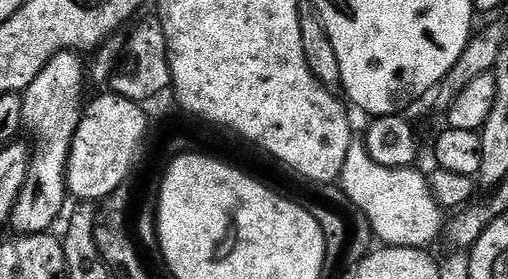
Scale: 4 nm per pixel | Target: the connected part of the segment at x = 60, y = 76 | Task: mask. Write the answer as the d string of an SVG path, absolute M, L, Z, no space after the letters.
M60 50L22 93L23 110L30 126L37 130L39 153L29 164L29 182L22 185L16 204L59 204L66 207L69 196L68 161L76 130L83 117L83 80L87 74L82 57Z

